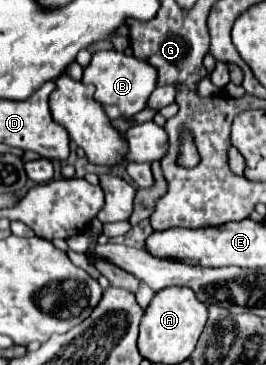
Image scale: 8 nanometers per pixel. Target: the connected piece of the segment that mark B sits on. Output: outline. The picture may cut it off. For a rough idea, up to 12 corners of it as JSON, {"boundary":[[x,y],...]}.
{"boundary":[[116,50],[96,52],[82,82],[110,120],[132,118],[156,70]]}

